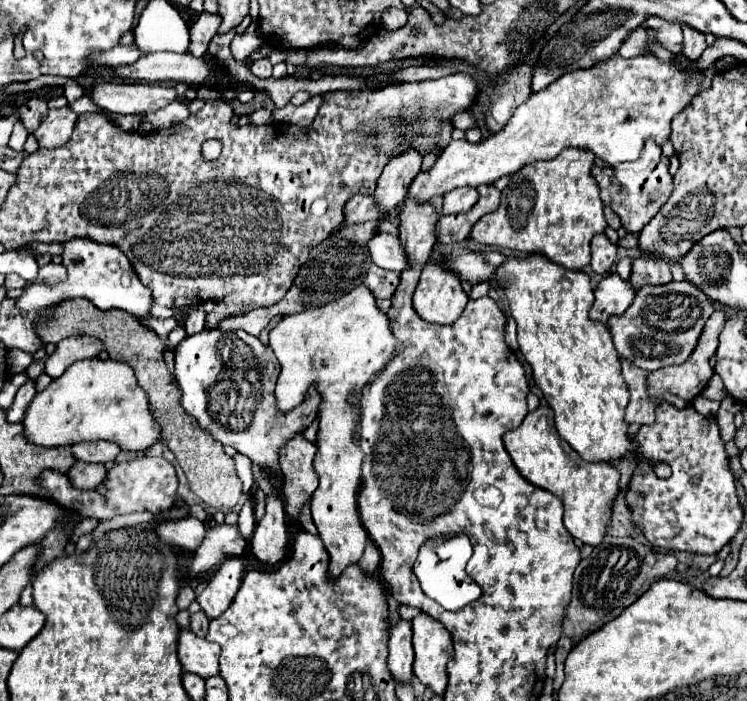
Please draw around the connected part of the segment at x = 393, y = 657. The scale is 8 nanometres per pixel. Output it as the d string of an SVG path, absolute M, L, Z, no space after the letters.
M400 619L390 629L388 639L388 669L396 681L410 681L412 679L412 663L414 663L414 649L412 649L412 623Z

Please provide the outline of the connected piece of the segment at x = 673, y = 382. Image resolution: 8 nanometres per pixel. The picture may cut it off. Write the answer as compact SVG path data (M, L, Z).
M722 309L714 311L712 317L710 317L708 323L706 323L702 335L700 335L698 347L696 347L694 353L690 355L690 361L686 361L686 363L682 363L682 365L674 365L674 367L664 367L664 369L658 369L658 371L650 373L650 375L648 375L648 377L650 377L650 379L648 379L648 381L650 381L650 383L648 383L650 395L652 395L652 397L662 397L664 393L670 391L670 393L674 393L674 395L678 395L678 397L682 397L682 399L686 399L686 401L692 401L696 395L700 395L702 389L706 387L706 383L710 381L710 377L714 375L714 371L712 371L712 367L710 367L710 359L712 359L712 355L716 353L718 335L720 335L724 323L726 323L726 313L724 313Z

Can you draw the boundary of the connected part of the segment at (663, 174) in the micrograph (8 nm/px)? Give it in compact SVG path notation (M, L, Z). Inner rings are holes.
M648 141L640 159L636 159L632 163L620 163L616 167L604 167L600 177L598 177L598 165L594 165L590 175L594 175L594 181L600 187L600 197L604 201L604 205L610 205L612 211L620 217L626 233L636 235L660 211L660 207L670 197L672 175L668 173L668 167L670 165L662 163L660 147L654 141ZM606 169L610 169L610 173Z

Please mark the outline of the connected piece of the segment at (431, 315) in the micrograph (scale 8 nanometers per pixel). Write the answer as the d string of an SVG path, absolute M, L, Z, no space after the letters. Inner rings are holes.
M428 263L422 269L412 305L424 321L450 325L462 315L466 303L468 295L454 273L446 271L440 263Z

